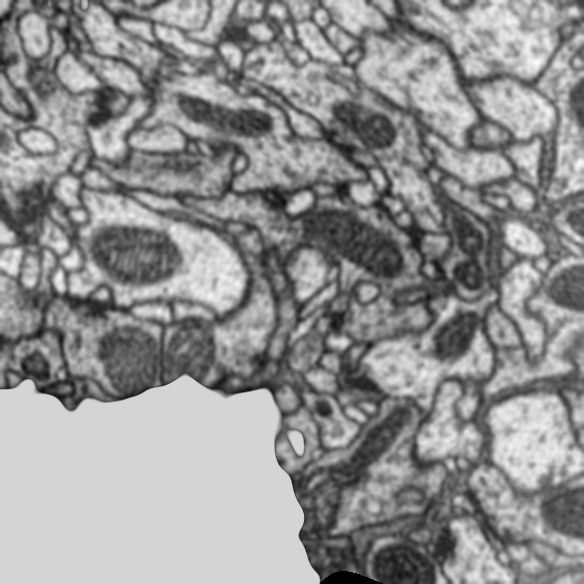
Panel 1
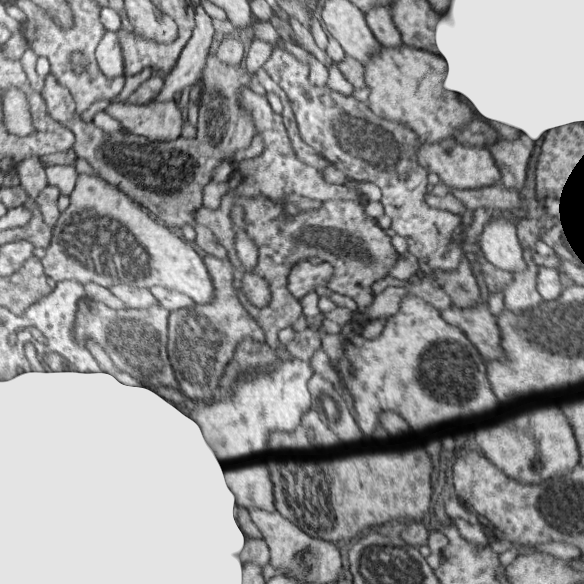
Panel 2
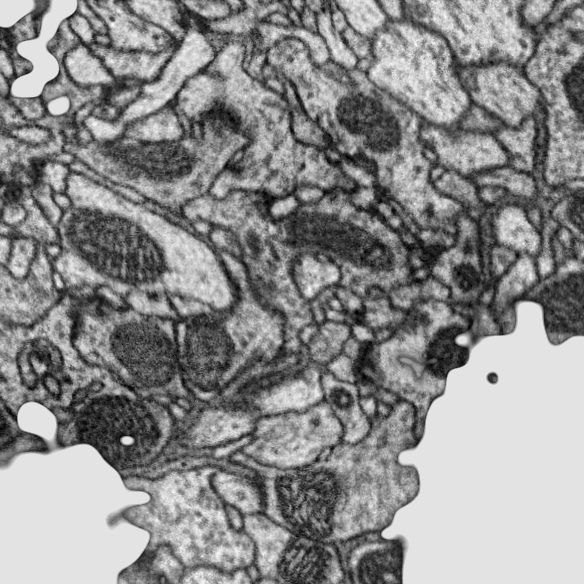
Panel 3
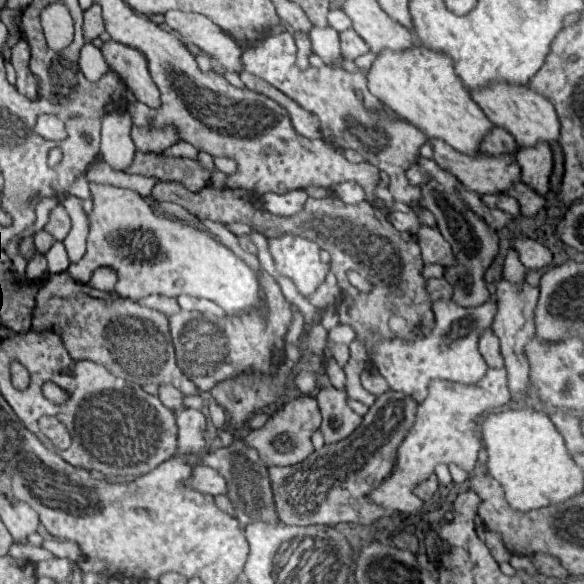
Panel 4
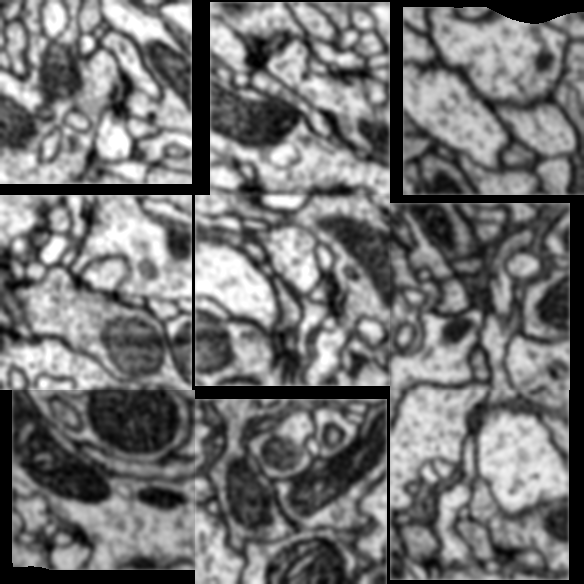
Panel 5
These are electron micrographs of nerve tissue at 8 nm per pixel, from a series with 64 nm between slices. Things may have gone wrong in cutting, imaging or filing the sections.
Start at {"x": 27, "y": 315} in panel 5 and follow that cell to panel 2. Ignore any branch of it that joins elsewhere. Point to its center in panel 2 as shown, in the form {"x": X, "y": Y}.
{"x": 133, "y": 342}

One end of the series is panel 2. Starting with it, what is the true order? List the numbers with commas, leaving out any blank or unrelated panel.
2, 3, 1, 4, 5

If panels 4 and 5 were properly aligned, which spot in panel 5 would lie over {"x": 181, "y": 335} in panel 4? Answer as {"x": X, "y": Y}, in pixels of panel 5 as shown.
{"x": 177, "y": 335}

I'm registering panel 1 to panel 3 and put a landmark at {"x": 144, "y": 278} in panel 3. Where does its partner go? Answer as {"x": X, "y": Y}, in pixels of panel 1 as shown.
{"x": 150, "y": 282}

